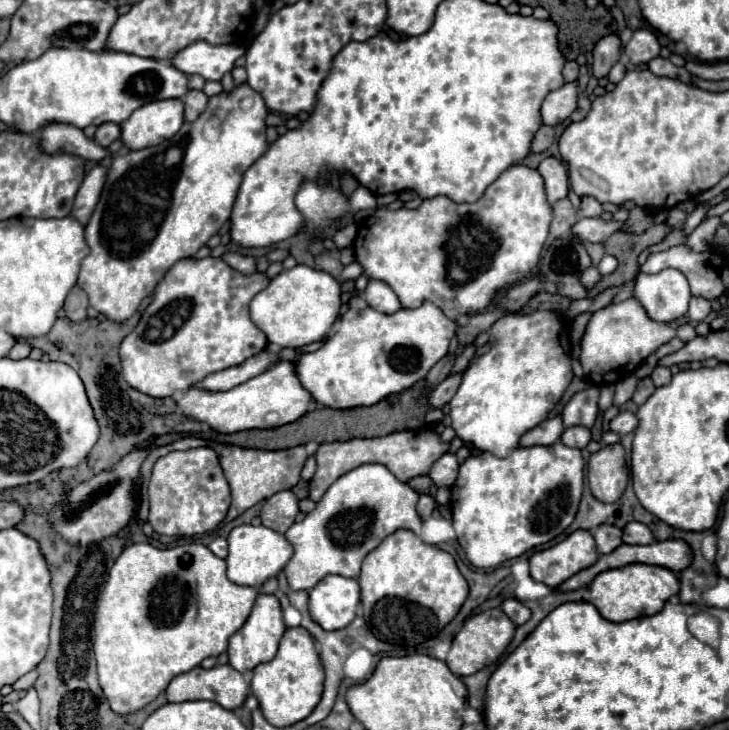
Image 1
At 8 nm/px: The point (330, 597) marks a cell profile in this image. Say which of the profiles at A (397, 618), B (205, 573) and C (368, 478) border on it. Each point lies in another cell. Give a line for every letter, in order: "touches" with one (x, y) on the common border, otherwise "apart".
A: touches (359, 594)
B: apart
C: touches (332, 574)

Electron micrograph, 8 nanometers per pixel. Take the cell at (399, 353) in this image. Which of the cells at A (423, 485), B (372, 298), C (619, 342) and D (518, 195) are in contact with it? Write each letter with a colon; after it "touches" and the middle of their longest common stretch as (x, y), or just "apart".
A: apart
B: touches (377, 310)
C: apart
D: touches (436, 306)

